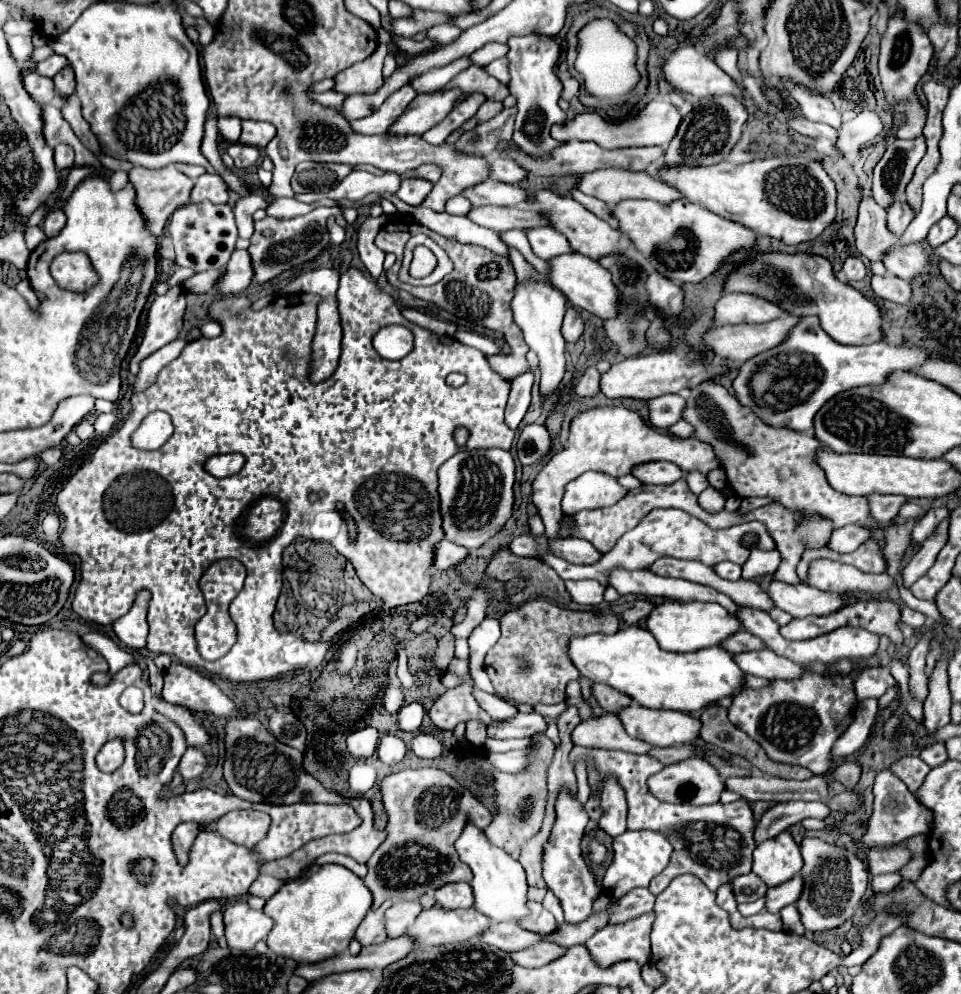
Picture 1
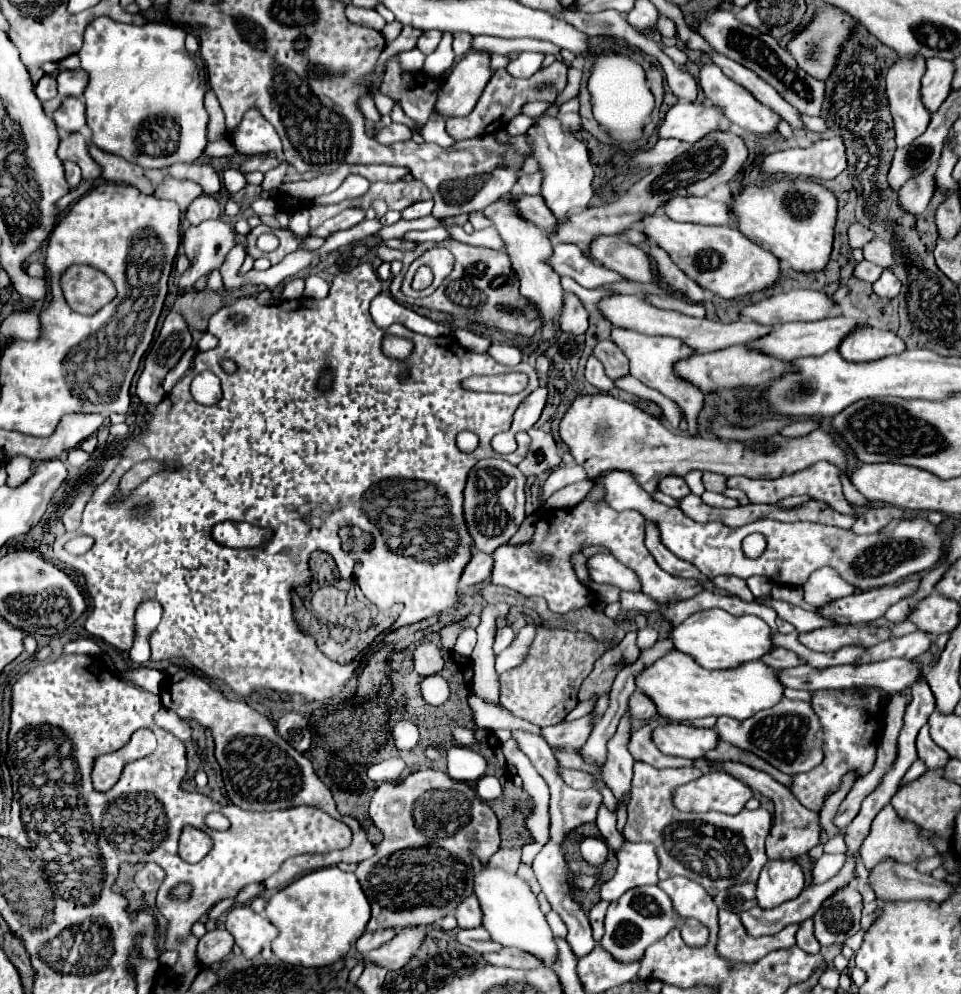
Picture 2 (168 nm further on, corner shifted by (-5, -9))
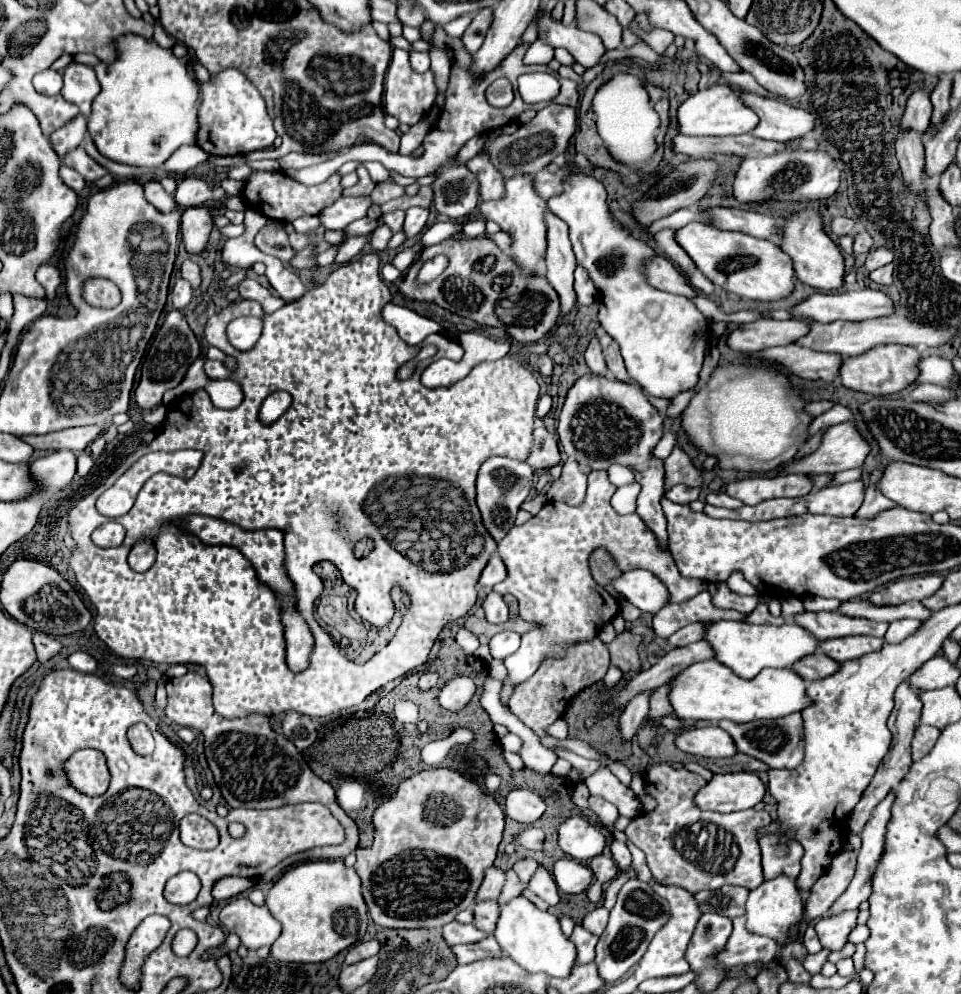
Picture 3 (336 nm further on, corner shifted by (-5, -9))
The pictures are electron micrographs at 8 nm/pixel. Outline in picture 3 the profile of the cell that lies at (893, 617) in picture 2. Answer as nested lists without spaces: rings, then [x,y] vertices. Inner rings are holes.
[[[895,620],[889,624],[889,630],[885,634],[887,642],[901,642],[905,640],[911,632],[915,632],[921,626],[921,622],[917,620]]]

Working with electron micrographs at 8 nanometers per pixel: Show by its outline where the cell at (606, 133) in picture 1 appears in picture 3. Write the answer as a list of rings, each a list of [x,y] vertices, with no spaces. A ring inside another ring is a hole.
[[[715,84],[689,96],[677,110],[677,132],[685,136],[735,136],[745,134],[757,126],[759,118],[745,108],[737,92],[727,84]]]

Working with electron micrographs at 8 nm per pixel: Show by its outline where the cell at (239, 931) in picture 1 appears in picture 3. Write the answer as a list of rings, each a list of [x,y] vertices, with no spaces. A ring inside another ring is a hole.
[[[245,896],[229,900],[229,904],[223,906],[219,920],[229,932],[235,932],[249,950],[271,946],[281,934],[281,924],[269,914],[267,906],[255,906]]]

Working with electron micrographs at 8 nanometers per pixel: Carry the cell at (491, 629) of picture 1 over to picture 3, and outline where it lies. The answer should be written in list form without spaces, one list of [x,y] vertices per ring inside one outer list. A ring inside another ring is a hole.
[[[503,630],[499,634],[495,634],[489,642],[489,650],[491,650],[491,656],[493,658],[499,658],[503,660],[505,656],[513,654],[517,648],[519,648],[519,634],[517,632],[511,632],[511,630]]]

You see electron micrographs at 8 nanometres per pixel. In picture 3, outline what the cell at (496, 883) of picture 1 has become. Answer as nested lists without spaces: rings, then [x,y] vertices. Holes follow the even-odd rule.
[[[517,896],[499,908],[499,920],[493,936],[509,958],[529,972],[545,972],[553,978],[565,978],[575,964],[575,946],[563,936],[557,916],[539,910],[525,896]]]

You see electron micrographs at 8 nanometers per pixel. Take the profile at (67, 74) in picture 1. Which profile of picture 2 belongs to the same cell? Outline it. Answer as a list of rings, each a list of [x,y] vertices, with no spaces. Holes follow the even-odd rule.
[[[65,98],[61,110],[53,114],[53,120],[61,132],[61,136],[79,132],[85,126],[85,104],[81,98]]]

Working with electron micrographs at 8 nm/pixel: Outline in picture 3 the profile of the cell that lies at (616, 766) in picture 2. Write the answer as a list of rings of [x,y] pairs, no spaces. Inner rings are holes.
[[[643,692],[639,696],[635,696],[627,708],[623,710],[623,714],[619,716],[619,738],[621,740],[633,740],[643,724],[643,720],[647,718],[647,710],[649,710],[649,694],[651,692]]]

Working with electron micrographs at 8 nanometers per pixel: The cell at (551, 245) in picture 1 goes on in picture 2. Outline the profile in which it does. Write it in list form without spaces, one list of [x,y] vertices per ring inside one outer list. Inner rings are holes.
[[[567,242],[557,244],[553,248],[553,256],[549,262],[559,276],[569,276],[583,288],[597,288],[621,280],[617,272],[611,272],[599,264],[589,262],[581,254],[581,248],[577,244],[567,244]]]

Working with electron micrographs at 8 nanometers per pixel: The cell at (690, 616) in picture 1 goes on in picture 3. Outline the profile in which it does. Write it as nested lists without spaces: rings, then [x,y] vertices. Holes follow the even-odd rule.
[[[717,620],[707,624],[703,640],[713,646],[715,660],[731,668],[741,678],[755,678],[763,668],[789,668],[799,658],[813,654],[817,650],[817,640],[797,624],[783,626],[757,626],[749,622],[735,620]]]

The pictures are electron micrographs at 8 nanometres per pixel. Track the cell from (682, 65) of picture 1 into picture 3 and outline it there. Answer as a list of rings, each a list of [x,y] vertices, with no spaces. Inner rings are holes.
[[[739,90],[739,94],[745,106],[759,116],[759,124],[751,130],[751,134],[757,138],[789,142],[813,130],[815,118],[809,112],[791,106],[789,102],[775,102],[743,90]]]

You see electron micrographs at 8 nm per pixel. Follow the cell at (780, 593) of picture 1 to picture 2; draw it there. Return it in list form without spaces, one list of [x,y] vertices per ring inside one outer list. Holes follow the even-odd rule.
[[[905,580],[895,586],[883,586],[873,590],[855,592],[847,598],[839,598],[821,608],[821,614],[833,618],[839,624],[859,624],[881,618],[893,602],[913,596],[919,590],[917,580]]]

